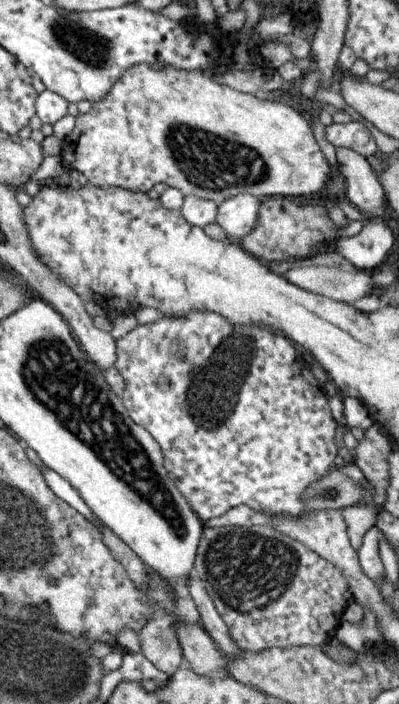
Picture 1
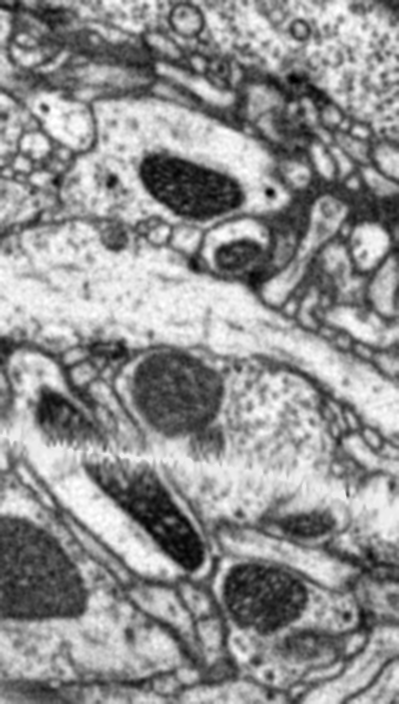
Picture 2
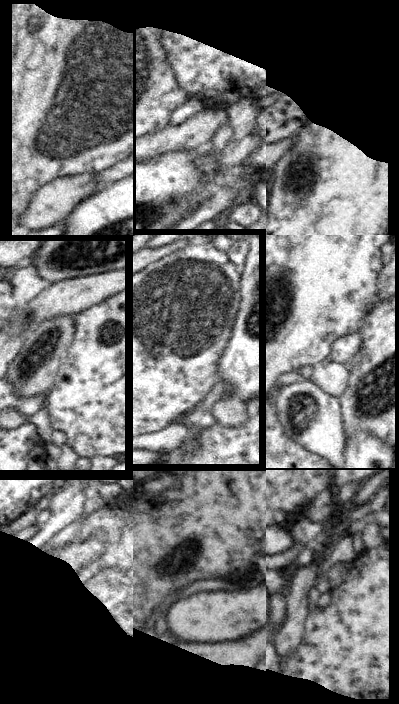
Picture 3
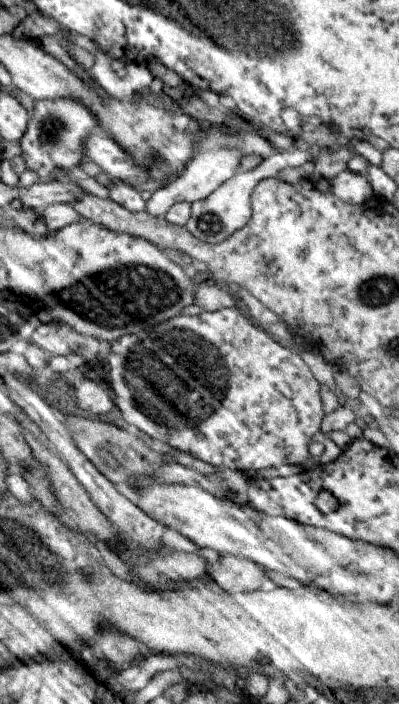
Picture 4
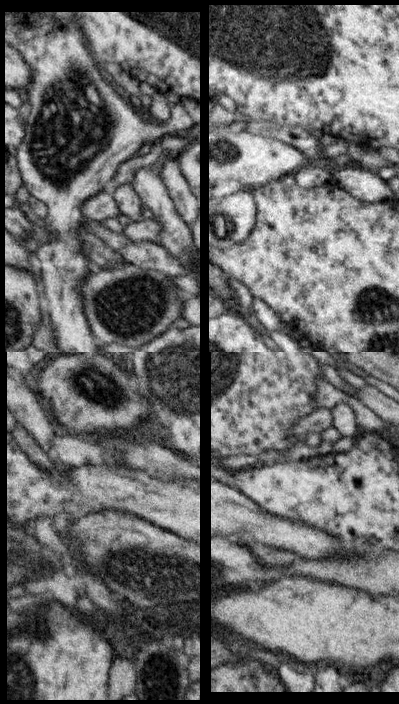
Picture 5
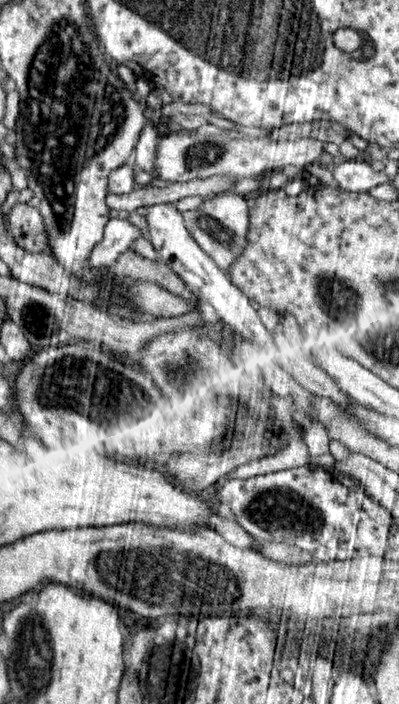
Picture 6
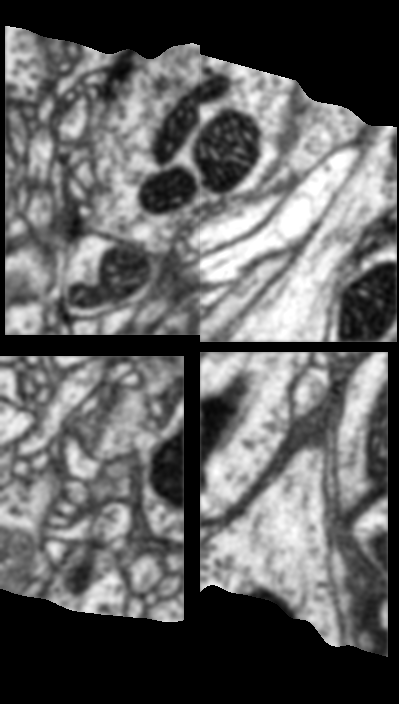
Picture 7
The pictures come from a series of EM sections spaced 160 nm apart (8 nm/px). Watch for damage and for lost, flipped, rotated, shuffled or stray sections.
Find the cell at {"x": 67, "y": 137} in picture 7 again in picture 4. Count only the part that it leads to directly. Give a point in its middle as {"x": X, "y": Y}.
{"x": 354, "y": 189}

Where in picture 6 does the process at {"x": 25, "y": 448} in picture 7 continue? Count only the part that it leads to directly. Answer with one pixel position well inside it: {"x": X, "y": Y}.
{"x": 29, "y": 228}

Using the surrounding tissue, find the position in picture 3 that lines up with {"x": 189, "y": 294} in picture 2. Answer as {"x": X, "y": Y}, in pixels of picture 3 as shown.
{"x": 277, "y": 354}

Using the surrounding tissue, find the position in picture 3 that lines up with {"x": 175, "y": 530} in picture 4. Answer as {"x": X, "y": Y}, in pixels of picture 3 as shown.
{"x": 36, "y": 267}

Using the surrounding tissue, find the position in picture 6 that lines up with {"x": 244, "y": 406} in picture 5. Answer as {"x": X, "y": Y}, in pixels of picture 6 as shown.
{"x": 238, "y": 416}

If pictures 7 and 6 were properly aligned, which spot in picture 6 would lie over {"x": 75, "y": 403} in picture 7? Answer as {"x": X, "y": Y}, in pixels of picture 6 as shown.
{"x": 120, "y": 262}

